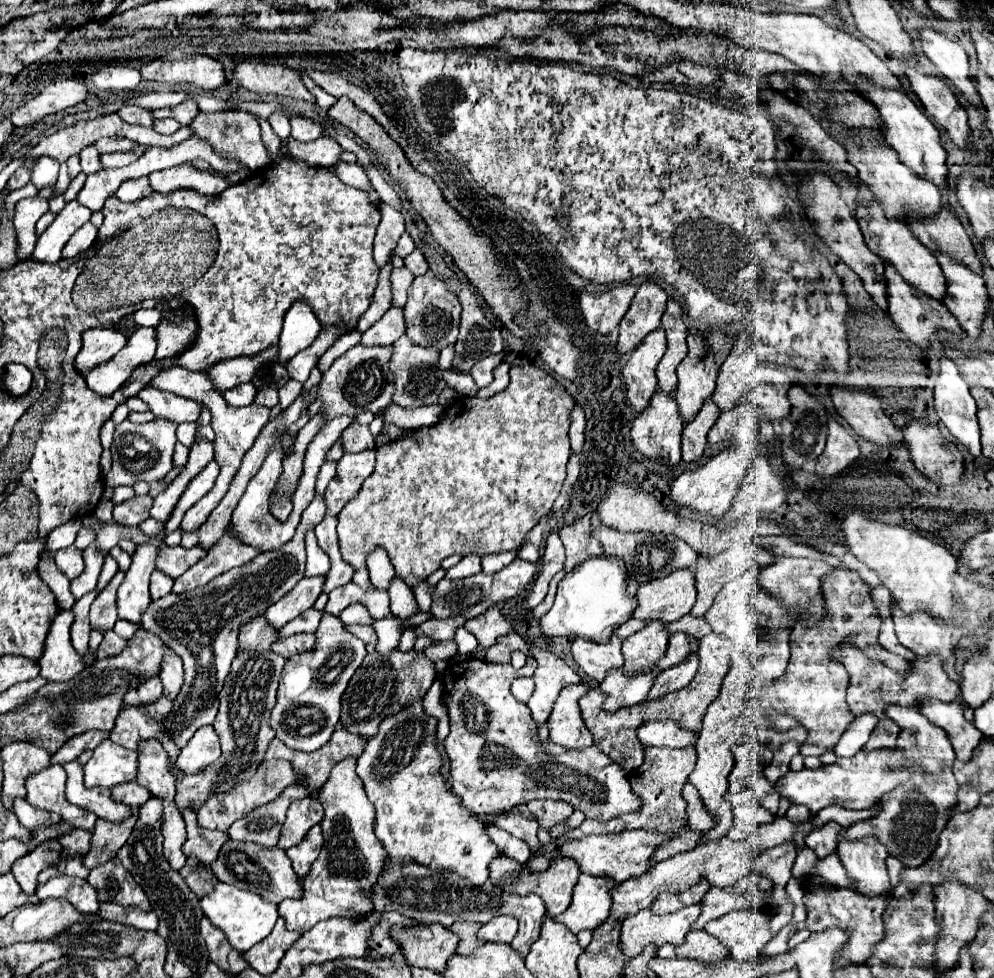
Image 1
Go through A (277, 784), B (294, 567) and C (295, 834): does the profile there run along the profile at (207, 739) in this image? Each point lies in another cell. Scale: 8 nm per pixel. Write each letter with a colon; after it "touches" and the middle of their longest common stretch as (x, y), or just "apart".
A: apart
B: touches (194, 733)
C: apart

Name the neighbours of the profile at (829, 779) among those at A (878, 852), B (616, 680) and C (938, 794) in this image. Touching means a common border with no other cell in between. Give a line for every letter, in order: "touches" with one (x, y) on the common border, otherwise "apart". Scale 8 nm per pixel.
A: apart
B: apart
C: touches (901, 769)

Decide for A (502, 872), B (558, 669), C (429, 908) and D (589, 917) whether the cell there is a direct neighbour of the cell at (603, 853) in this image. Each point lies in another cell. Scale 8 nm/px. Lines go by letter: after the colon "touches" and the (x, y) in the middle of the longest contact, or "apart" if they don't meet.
A: touches (573, 860)
B: apart
C: apart
D: touches (599, 876)

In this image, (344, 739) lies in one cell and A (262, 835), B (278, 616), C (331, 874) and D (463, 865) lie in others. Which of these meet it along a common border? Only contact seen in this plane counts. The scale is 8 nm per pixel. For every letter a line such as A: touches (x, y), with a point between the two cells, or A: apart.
A: touches (305, 786)
B: apart
C: touches (333, 767)
D: touches (363, 750)

